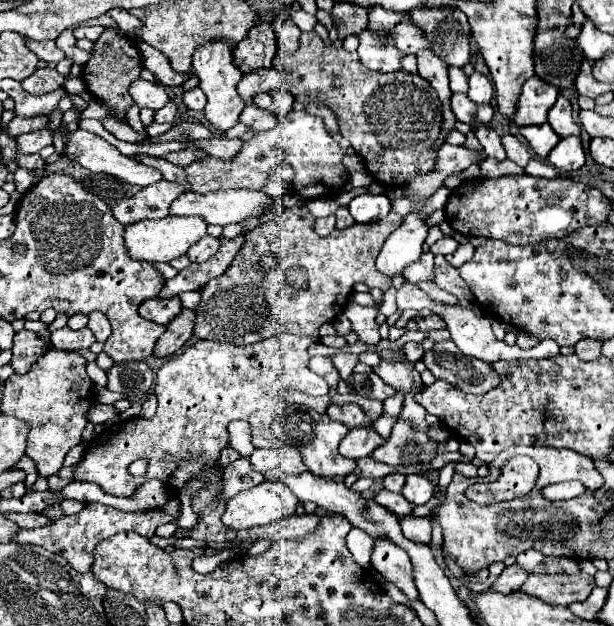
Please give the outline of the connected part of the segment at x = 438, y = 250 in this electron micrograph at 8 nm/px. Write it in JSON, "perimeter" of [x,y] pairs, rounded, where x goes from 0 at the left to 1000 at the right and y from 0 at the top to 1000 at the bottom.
{"perimeter":[[[718,380],[718,383],[712,383],[705,393],[702,393],[702,403],[705,406],[721,406],[721,409],[728,409],[728,406],[735,406],[735,403],[741,403],[744,399],[744,387],[738,383],[738,380]]]}

